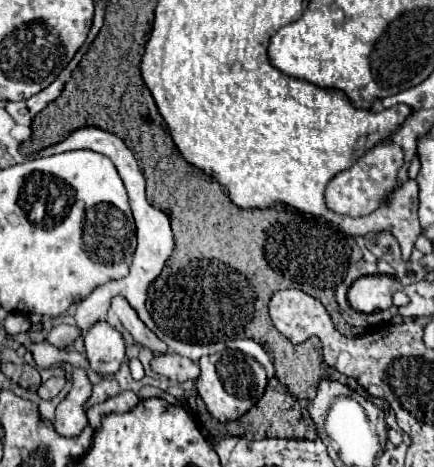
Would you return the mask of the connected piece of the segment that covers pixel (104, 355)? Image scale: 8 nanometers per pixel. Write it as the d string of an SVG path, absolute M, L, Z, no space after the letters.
M97 322L83 338L91 370L101 376L113 376L125 360L123 336L107 322Z

